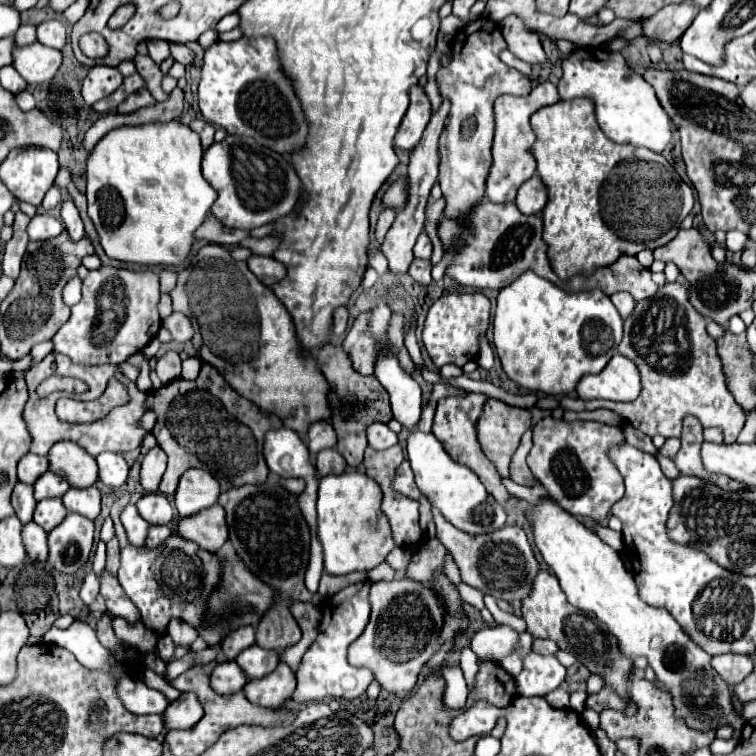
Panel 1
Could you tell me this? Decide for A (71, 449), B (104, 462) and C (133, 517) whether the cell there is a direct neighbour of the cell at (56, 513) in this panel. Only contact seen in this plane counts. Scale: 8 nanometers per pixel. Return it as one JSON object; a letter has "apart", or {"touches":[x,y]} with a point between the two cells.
{"A":"apart","B":"apart","C":"apart"}

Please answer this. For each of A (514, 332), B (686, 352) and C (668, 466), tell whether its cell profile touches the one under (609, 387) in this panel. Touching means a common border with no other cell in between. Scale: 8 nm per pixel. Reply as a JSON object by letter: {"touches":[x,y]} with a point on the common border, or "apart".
{"A":{"touches":[593,373]},"B":{"touches":[615,400]},"C":"apart"}

